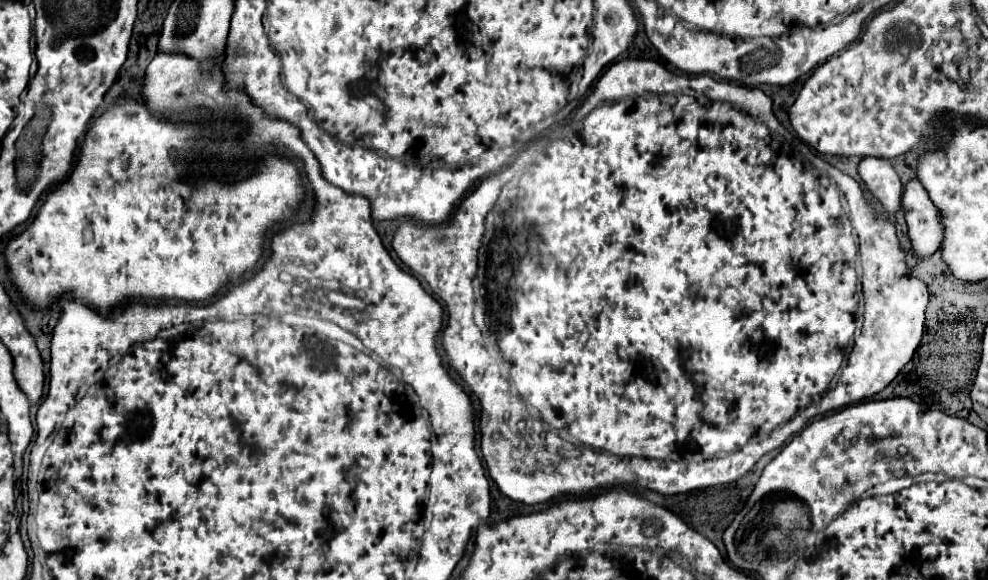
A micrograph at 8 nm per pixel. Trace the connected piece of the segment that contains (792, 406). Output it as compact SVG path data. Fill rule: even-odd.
M621 59L621 61L617 61L617 63L613 63L613 65L611 65L611 67L609 67L609 69L607 69L607 71L605 71L605 73L603 73L603 75L601 75L601 79L599 79L599 81L597 81L597 85L595 85L595 91L593 91L593 93L591 93L591 95L589 95L589 97L587 97L587 99L585 99L585 103L583 103L583 105L581 105L581 107L579 107L579 111L575 111L575 113L573 113L573 117L571 117L571 121L567 121L567 123L563 123L563 125L559 125L559 126L557 126L557 127L555 127L555 128L554 128L554 129L553 129L553 130L552 130L552 131L551 131L551 132L550 132L550 133L549 133L549 135L548 135L548 136L546 136L546 137L545 137L545 138L543 138L543 139L542 139L542 141L541 141L541 143L542 143L542 144L540 144L540 141L538 141L538 142L536 142L536 143L534 143L534 144L531 144L531 145L530 145L530 146L529 146L529 149L527 149L527 150L524 150L524 151L523 151L523 152L521 152L521 153L520 153L520 154L519 154L519 156L518 156L518 157L517 157L517 159L516 159L516 160L515 160L515 162L514 162L514 163L513 163L513 164L512 164L512 165L511 165L511 167L509 167L509 169L505 169L505 171L501 171L501 173L495 173L495 175L491 175L491 177L487 177L487 179L483 179L483 181L481 181L481 185L479 185L479 187L477 187L477 189L475 189L475 191L473 191L473 193L471 193L471 195L467 195L467 197L465 197L465 199L463 199L463 203L461 203L461 205L459 205L459 209L457 209L457 211L455 211L455 215L453 215L453 217L451 217L451 219L449 219L449 221L447 221L447 223L443 223L443 225L419 225L419 223L411 223L411 221L409 221L409 223L403 223L403 225L401 225L401 227L399 227L399 229L397 229L397 233L395 233L395 239L393 239L393 249L395 249L395 253L397 253L397 255L399 255L399 259L401 259L401 261L403 261L403 263L405 263L405 265L407 265L407 267L409 267L409 269L411 269L411 273L413 273L413 275L419 275L419 277L423 277L423 279L425 279L425 281L427 281L427 283L429 283L429 287L431 287L431 291L433 291L433 293L435 293L435 295L437 295L437 297L439 297L439 299L441 299L441 301L443 301L443 303L445 303L445 305L447 305L447 317L449 317L449 319L447 319L447 327L445 327L445 331L443 331L443 347L445 347L445 351L447 351L447 355L449 355L449 359L451 359L451 365L453 365L453 367L455 367L455 369L457 369L457 373L459 373L459 375L461 375L461 377L463 377L463 381L465 381L465 383L467 383L467 385L469 385L469 387L471 387L471 391L473 391L473 395L475 395L475 397L477 397L477 399L481 399L481 401L483 401L483 405L485 405L485 409L483 409L483 415L481 415L481 419L479 419L479 429L481 429L481 453L483 453L483 459L487 459L487 461L485 461L485 463L487 463L487 469L489 469L489 475L491 475L491 479L493 479L493 481L495 481L495 483L497 483L497 485L499 485L499 489L501 489L501 491L503 491L503 493L505 493L505 495L507 495L507 497L511 497L511 499L513 499L513 501L521 501L521 503L525 503L525 505L537 505L537 503L547 503L547 501L551 501L551 499L557 499L557 497L565 497L565 495L567 495L567 497L581 497L581 495L589 495L589 493L595 493L595 491L607 491L607 489L611 489L611 487L625 487L625 485L633 485L633 487L639 487L639 489L651 489L651 491L657 491L657 493L661 493L661 495L677 495L677 493L687 493L687 491L693 491L693 490L694 490L694 489L701 489L701 487L713 487L713 485L723 485L723 483L731 483L731 481L737 481L737 479L739 479L739 477L743 477L743 475L745 475L745 473L747 473L747 471L749 471L749 469L751 469L751 467L753 467L753 465L755 465L755 463L757 463L757 461L759 461L759 459L761 459L761 457L763 457L763 455L765 455L765 453L769 453L769 451L773 451L773 449L777 449L777 447L781 447L781 445L783 445L783 443L785 443L785 441L787 441L787 439L789 439L789 437L791 437L791 435L795 435L795 433L799 433L799 431L801 431L801 429L803 429L803 427L805 427L805 423L807 423L807 421L809 421L809 419L811 419L811 417L815 417L815 415L823 415L823 413L827 413L827 411L833 411L833 409L841 409L841 407L847 407L847 405L851 405L851 403L859 403L859 401L861 401L861 399L867 399L867 397L873 397L873 395L875 395L875 393L879 393L879 391L883 391L883 389L885 389L885 387L887 387L887 385L889 385L889 383L891 383L891 381L893 381L893 379L895 379L895 377L897 377L897 373L899 373L899 371L901 371L901 369L903 369L903 365L907 365L907 363L909 363L909 361L911 361L911 357L913 357L913 351L915 351L915 349L917 349L917 345L919 345L919 341L921 341L921 335L923 335L923 323L925 323L925 307L927 307L927 301L929 301L929 293L927 293L927 285L925 285L925 283L923 283L923 281L919 281L919 279L915 279L915 277L911 277L911 275L909 275L909 271L907 271L907 265L905 265L905 253L903 253L903 251L901 251L901 247L899 247L899 241L897 241L897 235L895 235L895 227L893 227L893 225L891 225L891 223L889 223L889 221L877 221L877 219L875 219L875 213L873 213L873 209L871 209L871 205L869 205L869 199L865 199L865 193L863 193L863 189L861 189L861 185L859 185L859 183L857 183L857 181L855 181L855 179L853 179L853 177L849 177L849 175L845 175L845 173L841 173L841 171L839 171L839 169L835 169L835 167L831 167L831 165L829 165L829 163L825 163L825 161L823 161L823 159L821 159L821 157L817 157L817 155L815 155L815 153L813 153L813 151L811 151L811 149L809 149L809 147L807 147L807 145L805 145L805 143L801 143L801 141L799 141L799 139L797 139L797 137L793 137L793 135L791 135L791 133L789 133L789 131L787 131L787 129L785 129L785 127L783 127L783 125L781 125L781 123L779 123L779 121L777 121L777 119L775 119L775 115L773 115L773 111L771 111L771 99L769 99L769 97L767 97L767 95L765 95L765 93L763 93L763 91L759 91L759 89L747 89L747 87L739 87L739 85L731 85L731 83L725 83L725 81L717 81L717 79L715 79L715 81L713 81L713 79L711 79L711 77L709 77L709 75L699 75L699 77L691 77L691 79L687 79L687 81L685 81L685 83L687 83L687 85L689 85L689 81L693 81L693 87L695 87L695 89L689 89L689 87L681 87L681 81L679 81L679 77L675 77L675 75L673 75L673 73L669 73L669 71L668 71L668 70L667 70L667 69L666 69L666 68L665 68L665 67L663 67L663 65L662 65L662 64L659 64L659 63L660 63L660 62L658 62L658 61L655 61L655 60L651 60L651 59ZM707 83L709 83L709 95L705 95L705 99L709 99L709 103L705 103L705 99L697 99L697 95L693 95L693 91L695 91L695 93L701 93L701 91L703 91L703 89L707 89ZM521 245L528 245L528 251L527 251L527 253L526 253L526 254L525 254L525 255L523 255L523 256L522 256L522 258L521 258ZM481 249L483 249L483 251L481 251L481 269L479 269L479 275L477 275L477 281L475 281L475 285L477 285L477 293L479 293L479 295L477 295L477 307L475 307L475 314L474 314L474 305L475 305L475 296L474 296L474 287L473 287L473 285L471 285L471 283L473 283L473 277L475 277L475 273L477 273L477 263L478 263L478 268L479 268L479 262L478 262L478 255L479 255L479 254L480 254L480 251L479 251L479 250L481 250ZM857 275L858 275L858 276L862 276L862 277L861 277L861 282L860 282L860 283L861 283L861 291L862 291L862 293L863 293L863 299L865 299L865 311L863 311L863 329L861 329L861 335L859 335L859 337L857 337L857 339L855 339L855 345L853 345L853 349L851 349L851 353L849 353L849 363L847 363L847 365L845 365L845 367L843 367L843 369L841 369L841 373L839 373L839 377L837 377L837 381L835 381L835 383L833 383L833 377L835 377L835 375L837 375L837 371L839 371L839 367L841 367L841 363L843 363L843 357L845 357L845 349L847 349L847 347L849 347L849 343L851 343L851 337L853 337L853 333L855 333L855 329L857 329L857 325L855 325L855 313L857 313L857 301L859 301L859 299L857 299ZM869 279L877 279L877 287L875 287L875 289L873 289L873 287L869 287ZM839 289L853 289L853 293L851 293L851 291L849 291L849 295L847 295L847 297L845 297L845 295L843 295L843 291L839 291ZM495 431L509 431L509 433L511 433L511 435L503 435L503 437L499 437L499 441L495 441L495 439L491 439L491 433L495 433ZM563 431L569 431L569 433L571 433L571 435L573 435L573 443L571 443L571 441L565 441L565 439L561 439L561 437L560 437L560 436L559 436L559 435L558 435L558 433L560 433L560 432L563 432Z

